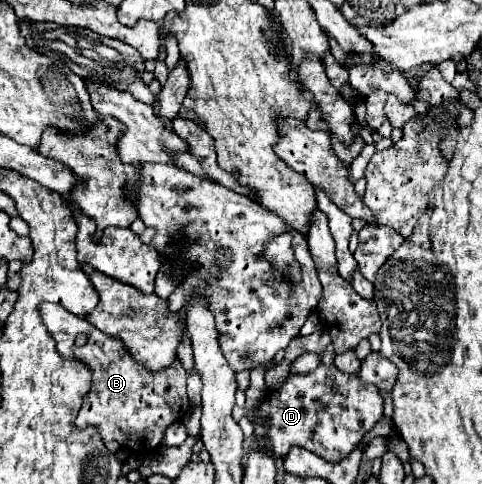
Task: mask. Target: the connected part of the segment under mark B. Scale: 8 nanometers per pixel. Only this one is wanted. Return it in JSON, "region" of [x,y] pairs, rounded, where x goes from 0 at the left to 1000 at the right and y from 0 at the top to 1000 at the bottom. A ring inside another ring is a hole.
{"region":[[[89,628],[81,636],[98,682],[118,707],[118,723],[135,740],[156,736],[193,764],[189,810],[180,814],[156,876],[168,884],[180,876],[205,880],[205,897],[218,913],[243,909],[255,926],[293,938],[317,934],[334,917],[342,884],[355,872],[376,868],[384,851],[380,839],[396,835],[388,822],[388,769],[373,746],[365,744],[338,769],[313,773],[313,764],[288,756],[288,748],[280,748],[280,740],[263,731],[263,719],[247,698],[214,690],[210,682],[201,682],[185,665],[172,665],[122,628]],[[168,686],[180,690],[180,711],[156,715],[156,698]]]}

